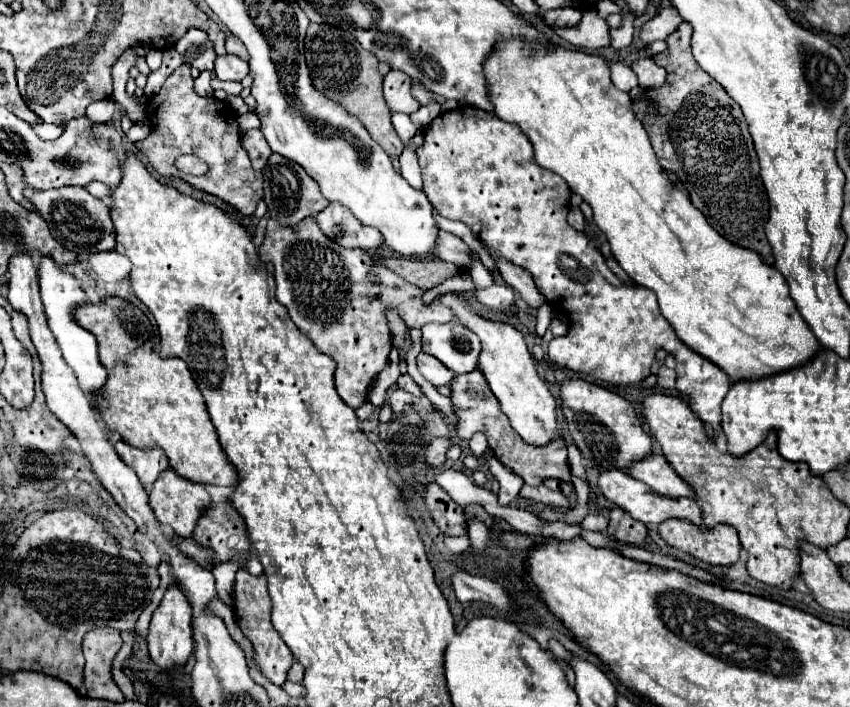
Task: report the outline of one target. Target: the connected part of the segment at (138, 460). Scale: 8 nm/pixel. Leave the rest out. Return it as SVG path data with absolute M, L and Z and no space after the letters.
M119 439L115 443L115 451L123 459L123 463L137 473L143 485L153 485L157 475L169 467L167 457L161 449L137 449L125 445L123 439Z

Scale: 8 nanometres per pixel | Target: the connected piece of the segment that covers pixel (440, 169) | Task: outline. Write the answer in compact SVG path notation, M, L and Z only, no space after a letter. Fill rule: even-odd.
M457 107L453 111L441 113L423 129L423 145L417 149L417 155L423 175L423 191L427 193L439 215L465 223L479 239L479 243L489 251L491 259L501 257L527 269L533 275L533 281L541 295L553 307L563 307L565 315L569 317L569 333L565 337L553 339L547 347L549 359L555 365L569 369L571 373L589 375L611 385L631 385L649 377L655 353L659 347L663 347L677 359L679 393L689 397L689 405L693 407L693 411L713 427L715 435L719 435L721 401L731 387L729 375L703 355L689 349L675 335L673 327L661 315L653 291L641 285L623 285L617 275L607 267L601 251L593 245L593 241L583 233L577 233L567 223L571 197L569 185L559 175L535 163L533 147L517 125L505 123L497 115L477 107Z

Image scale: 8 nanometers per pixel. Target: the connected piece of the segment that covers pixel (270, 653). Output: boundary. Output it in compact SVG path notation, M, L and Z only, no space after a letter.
M245 569L237 571L235 589L233 589L233 613L235 613L237 625L241 627L241 631L253 645L253 651L255 651L253 663L257 665L261 675L267 677L277 687L283 687L283 683L287 681L287 671L293 665L293 653L289 651L289 647L283 643L283 639L271 625L271 601L269 601L269 593L267 593L267 575L265 573L255 577Z

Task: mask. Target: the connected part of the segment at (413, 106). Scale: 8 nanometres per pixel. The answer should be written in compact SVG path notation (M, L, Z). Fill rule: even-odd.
M391 70L385 75L383 95L391 111L413 113L419 109L419 101L411 95L411 79L399 70Z

